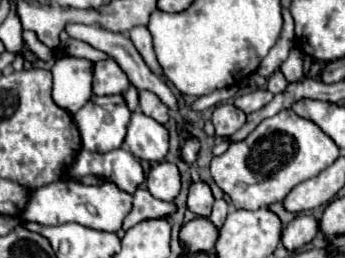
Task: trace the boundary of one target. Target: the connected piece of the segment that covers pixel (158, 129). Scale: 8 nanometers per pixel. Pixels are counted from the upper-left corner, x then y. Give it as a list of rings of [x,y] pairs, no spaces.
[[[137,109],[131,115],[123,145],[135,157],[157,163],[163,161],[169,151],[169,133],[161,123],[157,123],[155,119],[147,117]]]

